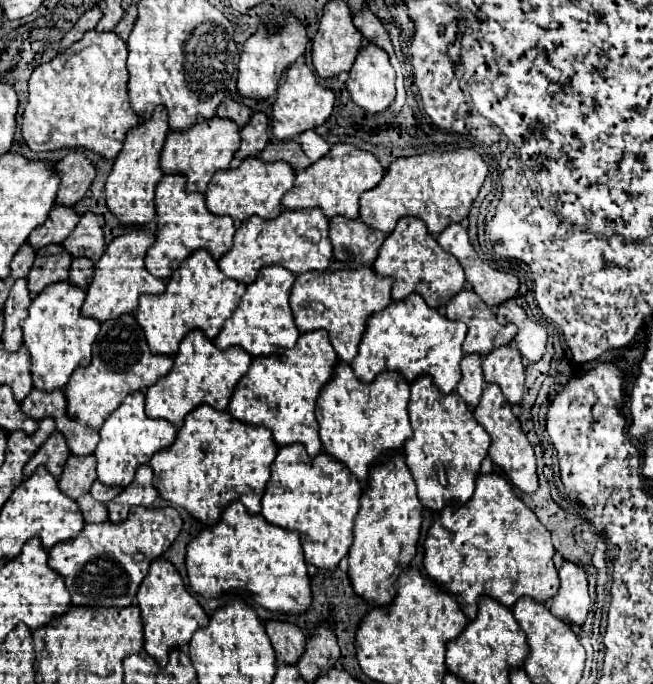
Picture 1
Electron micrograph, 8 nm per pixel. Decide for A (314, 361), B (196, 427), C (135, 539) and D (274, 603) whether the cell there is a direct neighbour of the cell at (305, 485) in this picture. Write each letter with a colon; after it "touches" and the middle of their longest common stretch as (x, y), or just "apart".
A: touches (302, 447)
B: touches (267, 481)
C: apart
D: touches (288, 529)

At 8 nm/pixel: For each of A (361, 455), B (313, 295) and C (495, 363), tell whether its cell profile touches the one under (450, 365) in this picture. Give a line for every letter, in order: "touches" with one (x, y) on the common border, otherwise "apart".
A: touches (377, 375)
B: touches (366, 326)
C: apart

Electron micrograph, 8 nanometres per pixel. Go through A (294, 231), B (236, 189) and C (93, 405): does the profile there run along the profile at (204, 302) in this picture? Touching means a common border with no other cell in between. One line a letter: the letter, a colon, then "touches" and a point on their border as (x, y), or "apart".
A: touches (228, 276)
B: apart
C: touches (145, 339)

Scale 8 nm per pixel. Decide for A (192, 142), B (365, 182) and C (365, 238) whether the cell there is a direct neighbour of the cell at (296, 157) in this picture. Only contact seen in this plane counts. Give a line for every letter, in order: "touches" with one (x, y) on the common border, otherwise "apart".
A: apart
B: touches (305, 167)
C: apart

